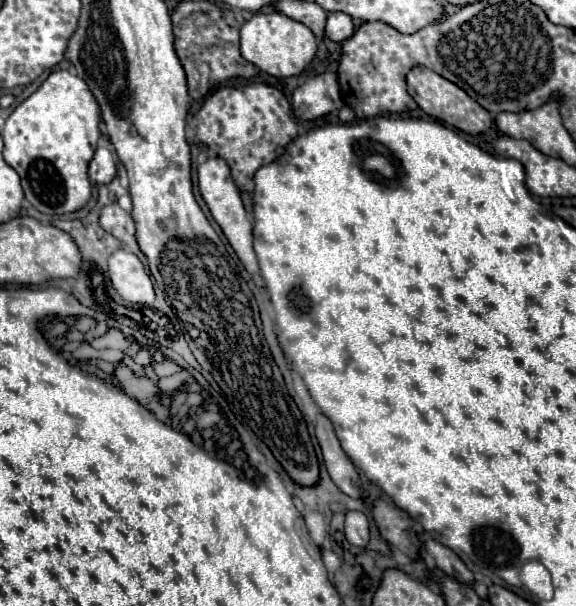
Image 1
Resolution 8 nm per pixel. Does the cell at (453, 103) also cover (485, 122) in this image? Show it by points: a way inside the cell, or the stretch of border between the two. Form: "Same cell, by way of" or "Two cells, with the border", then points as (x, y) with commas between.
Same cell, by way of (465, 118)

